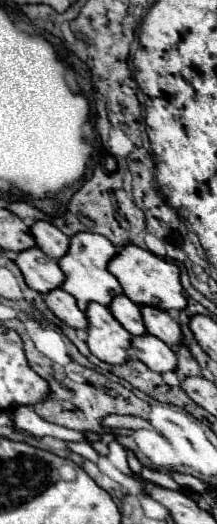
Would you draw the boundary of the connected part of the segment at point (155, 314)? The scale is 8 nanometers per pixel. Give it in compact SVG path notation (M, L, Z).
M140 304L140 312L144 318L144 326L150 334L162 338L168 346L178 346L182 344L182 332L178 322L162 308Z

